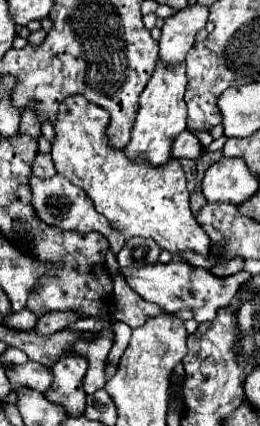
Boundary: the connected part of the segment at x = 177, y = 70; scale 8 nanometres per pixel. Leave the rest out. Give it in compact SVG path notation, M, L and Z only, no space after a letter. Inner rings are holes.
M158 61L152 73L152 79L148 81L146 89L140 95L140 111L132 127L132 139L126 145L126 153L130 157L144 155L152 165L164 165L172 157L170 155L172 137L176 137L186 129L188 115L186 115L186 103L184 103L184 89L186 89L184 63L174 65L174 69L170 69L168 65L162 65L162 61Z

